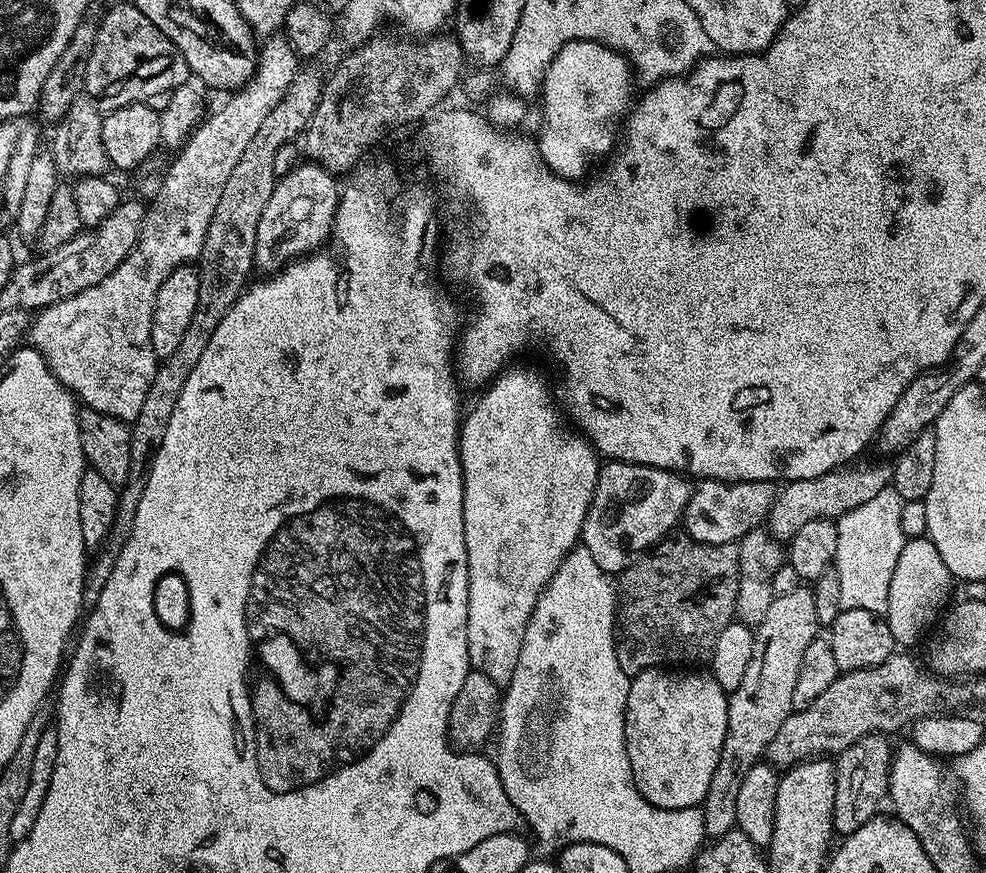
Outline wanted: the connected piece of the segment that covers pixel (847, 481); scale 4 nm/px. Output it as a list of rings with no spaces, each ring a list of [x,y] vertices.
[[[860,464],[855,466],[841,466],[832,472],[822,474],[818,478],[805,480],[789,480],[776,493],[774,506],[768,511],[766,521],[767,531],[773,538],[781,542],[788,542],[794,538],[803,525],[818,519],[839,520],[847,512],[858,510],[870,502],[880,490],[889,487],[892,482],[892,464]]]

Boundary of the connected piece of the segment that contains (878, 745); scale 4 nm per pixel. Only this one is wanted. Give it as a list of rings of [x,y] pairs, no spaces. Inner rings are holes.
[[[871,732],[866,738],[858,738],[854,746],[846,746],[835,757],[836,789],[834,790],[834,814],[832,815],[832,827],[841,837],[849,836],[858,826],[866,826],[881,811],[880,803],[885,803],[888,796],[888,776],[892,773],[892,759],[894,757],[893,745],[888,745],[887,735]]]

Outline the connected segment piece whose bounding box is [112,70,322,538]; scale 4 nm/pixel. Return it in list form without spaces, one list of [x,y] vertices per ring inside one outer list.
[[[297,71],[278,106],[274,106],[274,110],[266,114],[258,134],[254,134],[250,146],[246,146],[242,158],[238,158],[238,166],[234,166],[234,170],[230,170],[230,178],[226,178],[222,198],[218,198],[214,218],[210,218],[210,226],[206,230],[206,242],[200,251],[200,285],[194,318],[190,318],[190,326],[186,326],[186,334],[182,334],[182,346],[178,346],[174,354],[159,361],[154,382],[150,382],[150,390],[146,390],[146,402],[142,402],[142,411],[130,424],[130,470],[116,498],[113,537],[124,538],[131,532],[138,502],[142,502],[142,494],[150,478],[150,466],[154,466],[154,458],[162,446],[162,437],[166,435],[166,426],[170,426],[174,406],[178,406],[178,394],[182,394],[182,386],[186,386],[190,370],[198,366],[198,358],[202,358],[206,345],[214,338],[218,322],[226,318],[226,310],[230,310],[230,306],[234,306],[244,289],[249,287],[248,275],[254,272],[258,221],[262,218],[262,210],[266,210],[266,202],[270,202],[270,194],[278,179],[274,174],[274,157],[278,150],[282,150],[282,146],[293,143],[297,139],[295,136],[299,137],[308,127],[320,102],[321,87],[322,76],[318,73]]]

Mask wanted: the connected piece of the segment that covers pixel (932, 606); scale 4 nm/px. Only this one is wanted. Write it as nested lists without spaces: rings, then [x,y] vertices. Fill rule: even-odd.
[[[927,535],[916,539],[908,538],[895,563],[894,574],[891,575],[886,613],[890,634],[894,634],[897,645],[916,644],[929,635],[930,629],[941,619],[946,605],[953,599],[952,584],[954,585],[952,571],[948,569],[946,562],[942,562],[938,546],[934,546]]]

